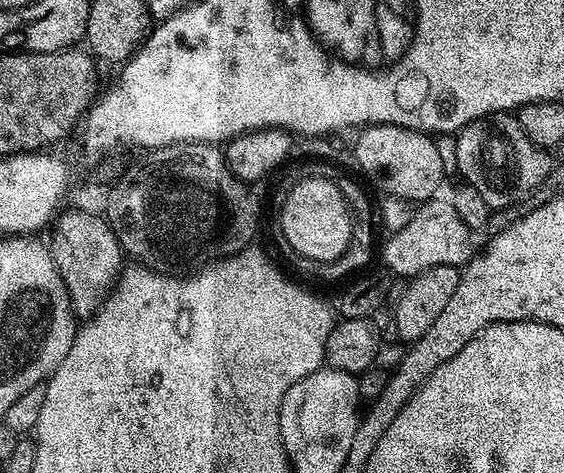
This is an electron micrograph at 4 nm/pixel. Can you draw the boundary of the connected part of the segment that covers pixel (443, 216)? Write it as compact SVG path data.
M434 198L426 200L418 207L415 218L403 226L403 230L392 233L385 244L385 264L394 277L405 276L412 278L426 272L435 266L451 266L457 268L464 266L473 259L475 249L473 249L474 233L469 231L469 227L459 218L459 210L455 210L452 199Z

